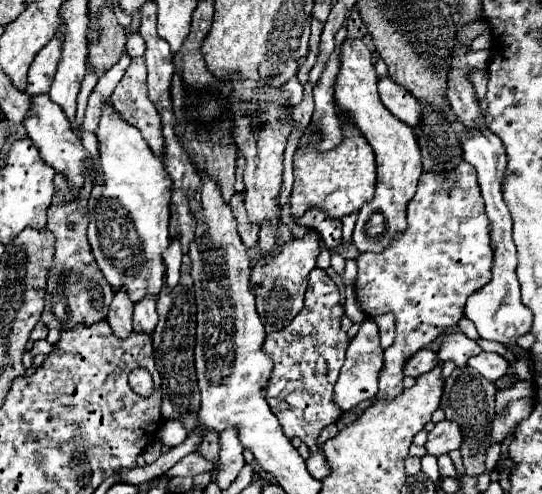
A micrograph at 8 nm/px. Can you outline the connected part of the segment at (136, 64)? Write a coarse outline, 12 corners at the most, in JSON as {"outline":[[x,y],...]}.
{"outline":[[131,58],[111,104],[163,150],[161,124],[147,100],[145,60]]}

